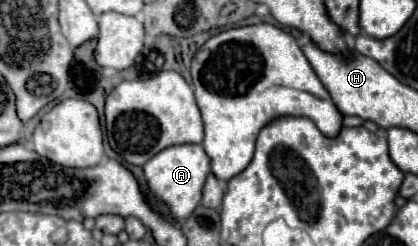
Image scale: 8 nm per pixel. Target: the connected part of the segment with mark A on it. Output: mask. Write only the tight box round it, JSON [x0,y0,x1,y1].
[144,144,210,220]

